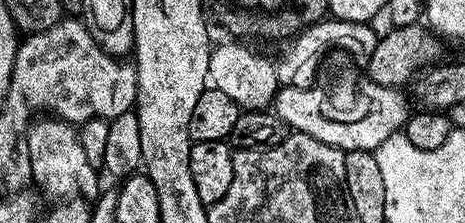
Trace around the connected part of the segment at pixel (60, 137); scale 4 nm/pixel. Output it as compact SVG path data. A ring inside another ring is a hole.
M39 117L27 128L27 144L29 145L29 165L31 166L31 177L34 186L39 186L47 195L52 195L52 200L84 198L88 201L94 200L100 194L99 187L100 172L85 157L85 149L79 144L79 132L64 119L54 117Z

